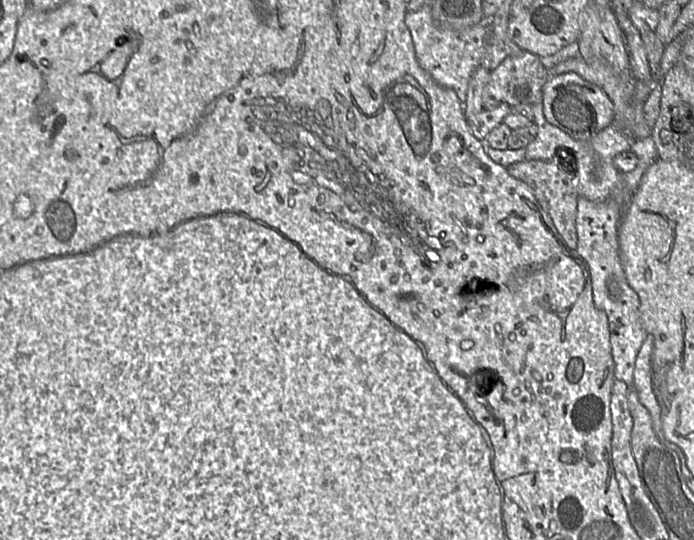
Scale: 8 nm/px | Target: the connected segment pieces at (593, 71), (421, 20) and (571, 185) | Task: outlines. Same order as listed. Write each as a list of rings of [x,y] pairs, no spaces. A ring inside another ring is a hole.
[[[573,57],[560,62],[551,70],[549,70],[549,77],[570,71],[576,72],[586,81],[595,84],[604,90],[613,103],[613,124],[616,124],[622,132],[634,139],[643,139],[651,136],[652,128],[647,125],[644,118],[642,111],[643,105],[635,101],[636,81],[632,76],[630,67],[625,69],[622,73],[615,74],[602,62],[587,63],[582,57]]]
[[[430,5],[408,11],[405,15],[405,24],[411,33],[419,65],[439,85],[454,90],[463,103],[475,69],[483,66],[493,71],[507,57],[505,49],[497,44],[488,20],[491,19],[483,17],[480,23],[472,27],[462,30],[446,30],[439,28],[434,23]]]
[[[560,157],[549,160],[522,160],[507,167],[508,173],[525,182],[534,192],[540,206],[551,217],[566,248],[577,247],[576,216],[579,194],[574,182],[573,173],[566,167]]]

